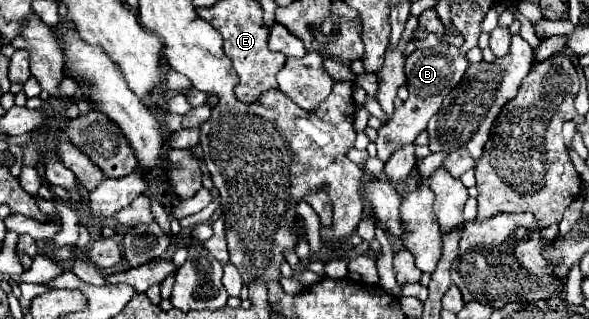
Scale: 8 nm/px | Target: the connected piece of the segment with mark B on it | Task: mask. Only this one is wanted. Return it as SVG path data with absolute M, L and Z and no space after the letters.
M439 43L439 47L433 49L417 49L407 61L405 61L405 87L409 91L409 99L395 109L393 119L379 129L379 137L375 141L377 145L377 157L385 163L397 147L409 145L415 141L415 137L425 131L427 121L439 111L443 97L463 79L467 71L467 57L461 55L461 51L449 43Z

